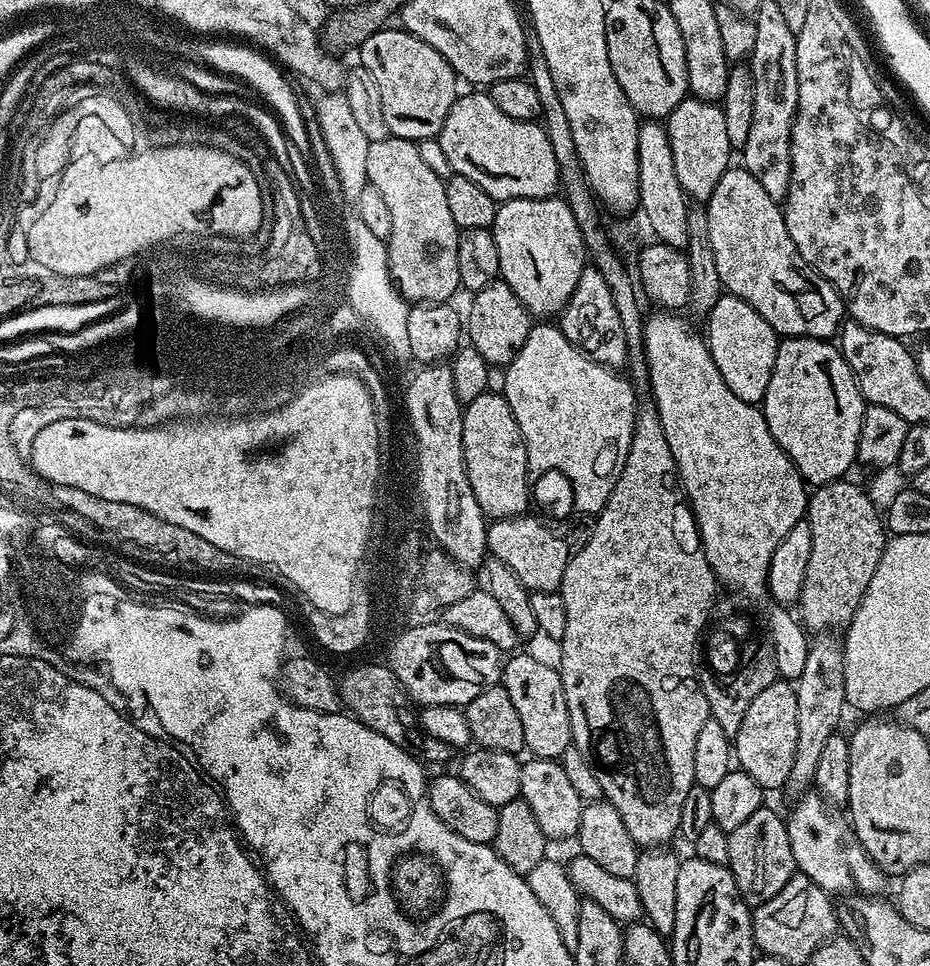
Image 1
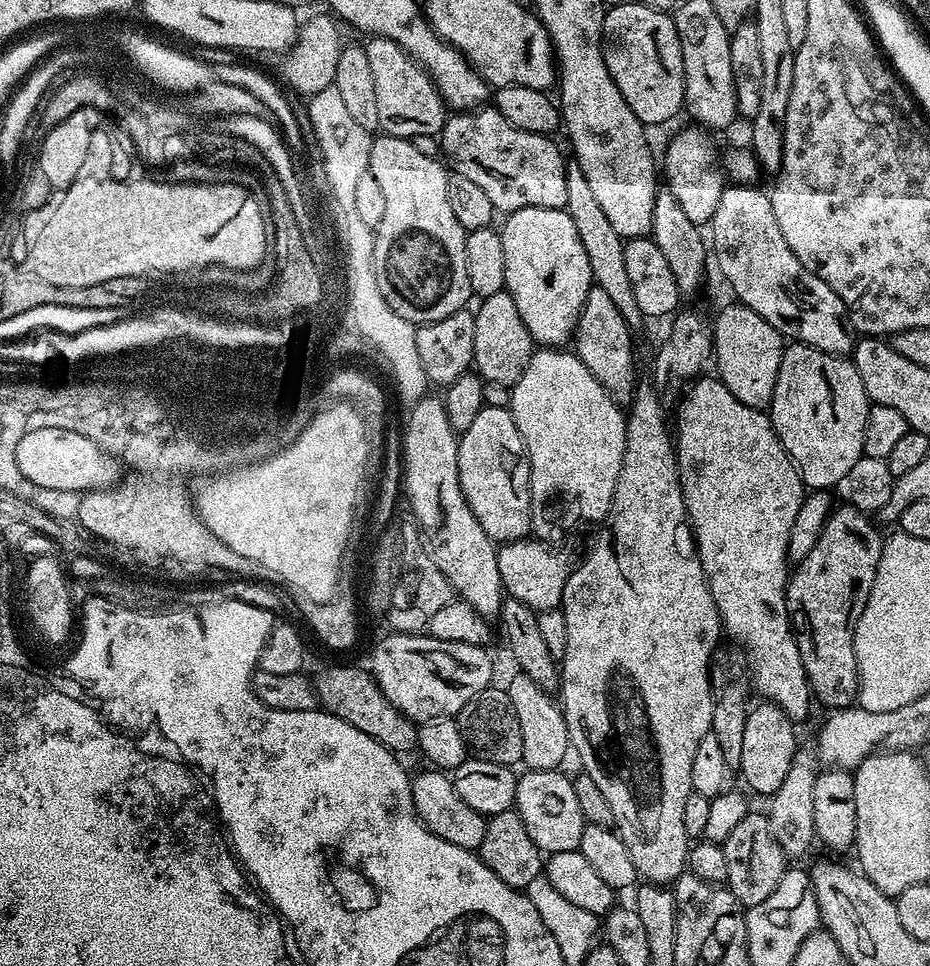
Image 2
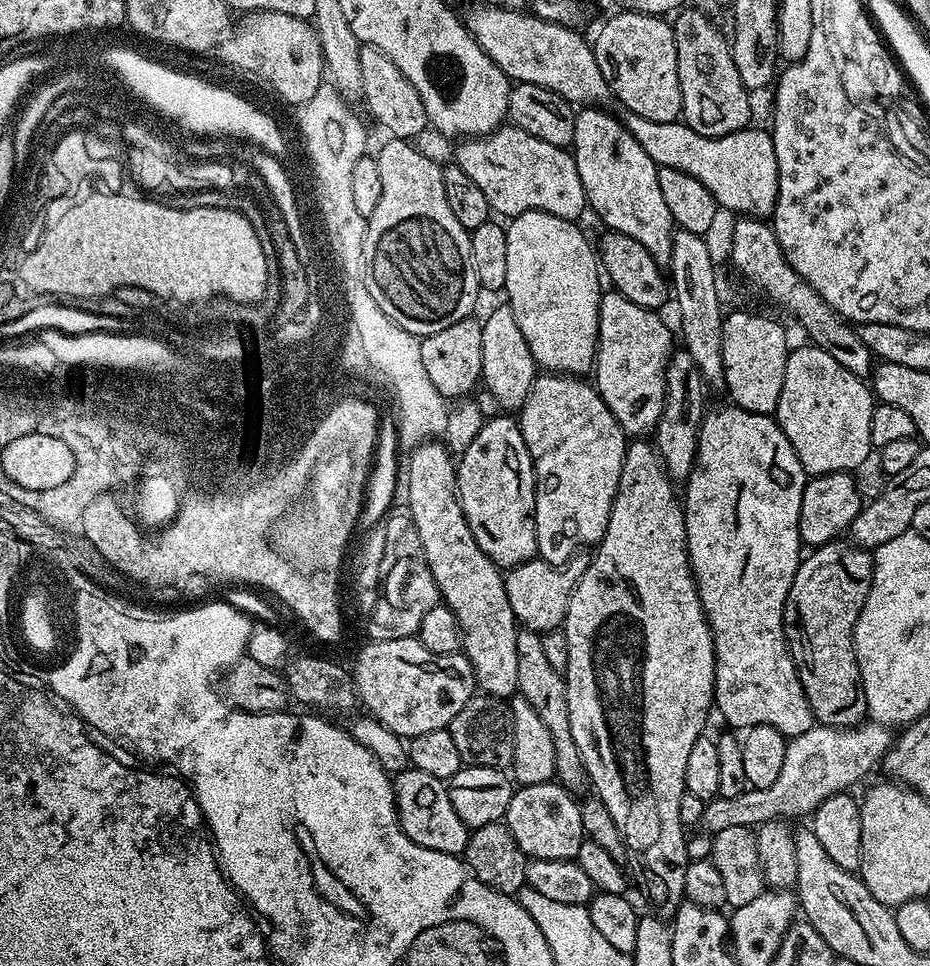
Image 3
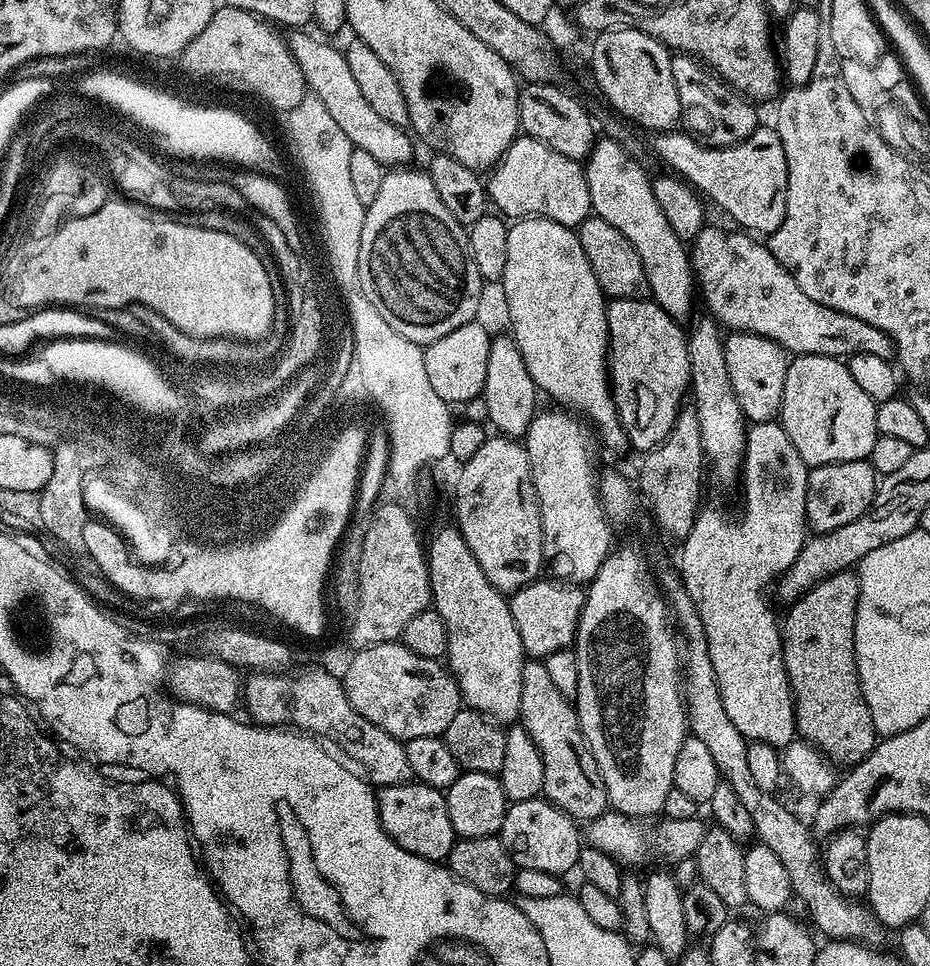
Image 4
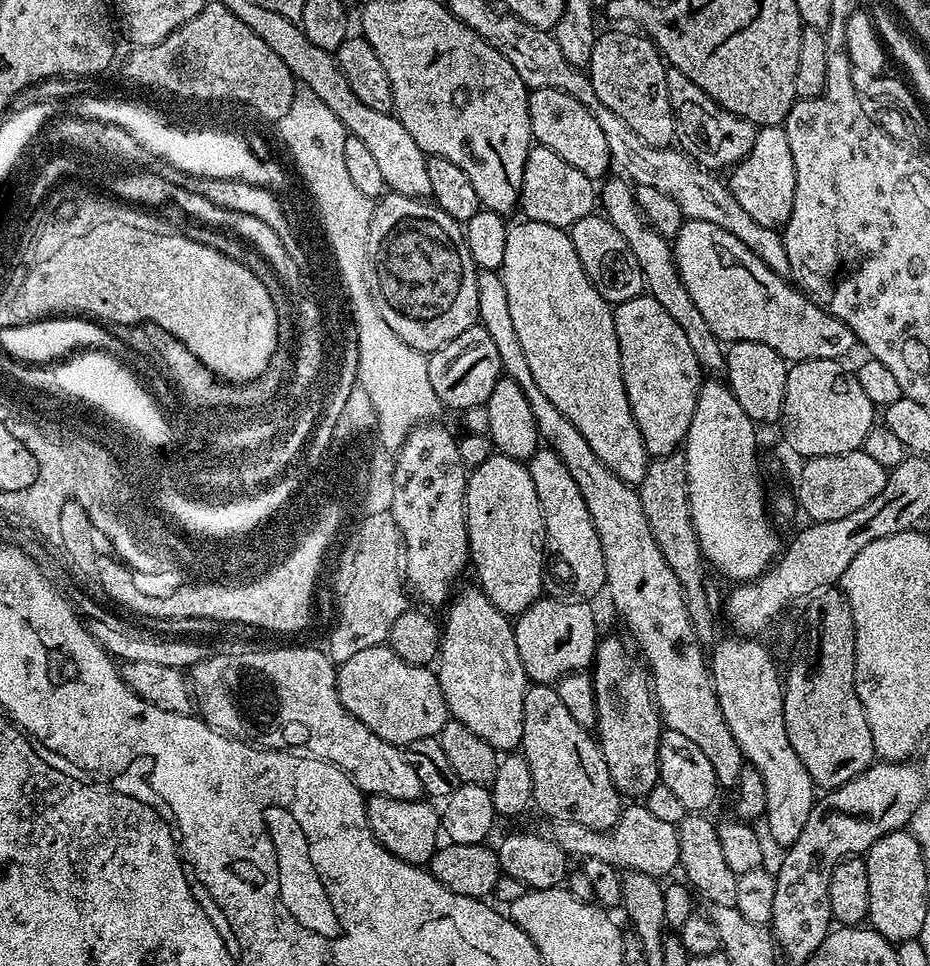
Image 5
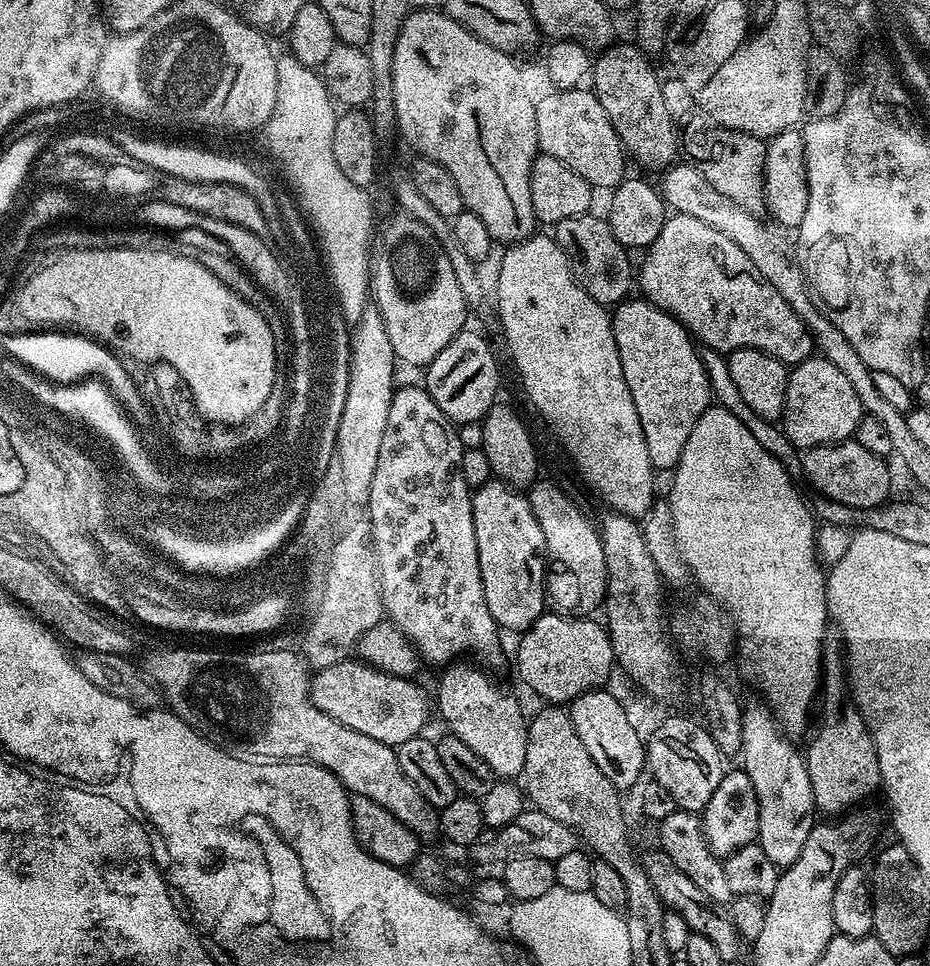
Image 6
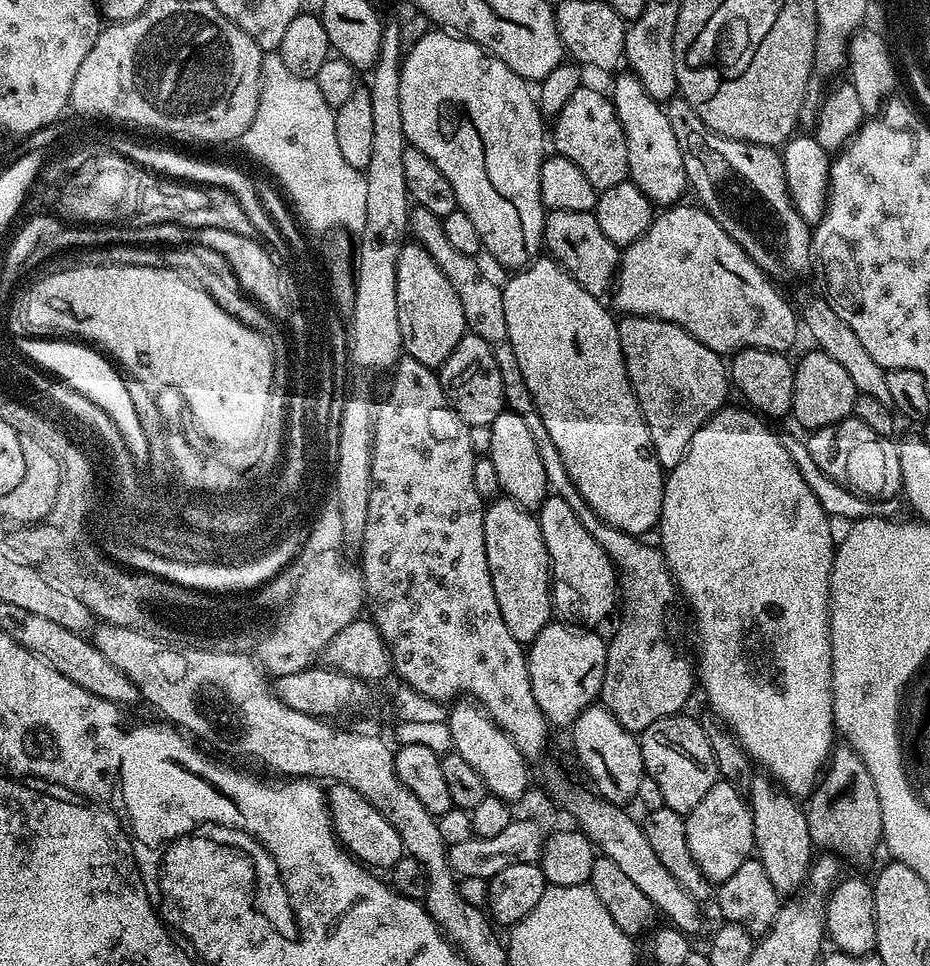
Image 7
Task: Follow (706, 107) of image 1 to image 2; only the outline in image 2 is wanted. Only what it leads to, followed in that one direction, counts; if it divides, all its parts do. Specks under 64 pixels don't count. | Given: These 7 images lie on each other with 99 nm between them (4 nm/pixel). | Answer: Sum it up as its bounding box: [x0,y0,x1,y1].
[662,126,726,226]

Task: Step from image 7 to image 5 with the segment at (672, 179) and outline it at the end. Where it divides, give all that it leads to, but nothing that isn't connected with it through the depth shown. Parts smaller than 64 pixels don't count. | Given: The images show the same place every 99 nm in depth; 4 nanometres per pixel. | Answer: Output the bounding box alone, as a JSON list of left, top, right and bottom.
[586,32,676,148]

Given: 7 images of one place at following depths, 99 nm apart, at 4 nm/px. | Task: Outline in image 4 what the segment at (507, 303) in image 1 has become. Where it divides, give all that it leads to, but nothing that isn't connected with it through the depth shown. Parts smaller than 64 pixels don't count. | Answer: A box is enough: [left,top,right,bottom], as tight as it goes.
[482,334,538,438]

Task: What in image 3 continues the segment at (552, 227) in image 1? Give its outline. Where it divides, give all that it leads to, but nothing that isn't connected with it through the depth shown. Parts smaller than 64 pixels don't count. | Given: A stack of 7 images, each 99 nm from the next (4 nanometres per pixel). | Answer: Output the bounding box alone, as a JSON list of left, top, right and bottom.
[506,212,602,378]

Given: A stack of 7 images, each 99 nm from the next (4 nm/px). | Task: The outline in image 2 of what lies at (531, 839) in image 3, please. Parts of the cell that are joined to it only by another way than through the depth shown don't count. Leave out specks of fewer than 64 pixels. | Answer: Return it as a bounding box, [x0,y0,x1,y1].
[515,770,586,854]

